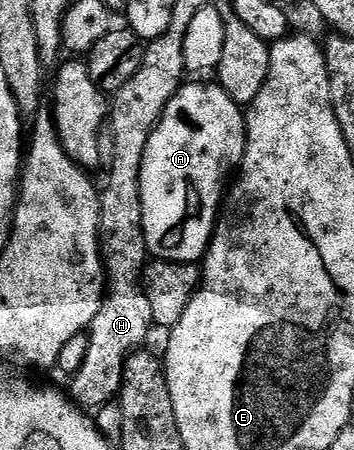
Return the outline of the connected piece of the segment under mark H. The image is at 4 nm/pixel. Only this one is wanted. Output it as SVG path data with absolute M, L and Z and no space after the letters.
M157 37L145 49L148 50L144 53L144 66L137 71L136 77L129 79L128 89L120 93L120 102L110 109L112 178L100 193L100 252L107 281L106 300L98 315L94 315L87 334L86 359L78 372L70 377L72 400L88 411L119 398L126 363L143 346L140 344L147 339L148 332L154 329L150 299L144 294L142 284L150 254L142 223L140 168L144 165L150 135L156 130L168 100L185 80L186 70L180 45L172 45L172 41L161 41Z

